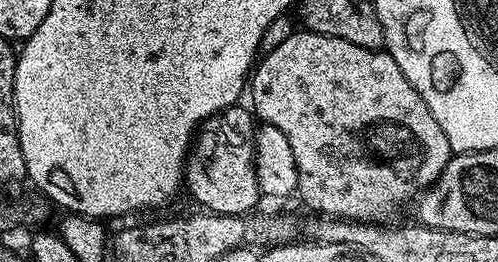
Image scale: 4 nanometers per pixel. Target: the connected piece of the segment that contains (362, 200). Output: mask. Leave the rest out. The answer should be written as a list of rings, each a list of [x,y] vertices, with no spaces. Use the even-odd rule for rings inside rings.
[[[295,30],[276,49],[257,60],[248,83],[248,99],[249,95],[253,114],[262,123],[276,125],[288,137],[288,145],[292,145],[298,170],[297,194],[314,213],[326,217],[385,224],[406,202],[417,200],[438,180],[452,154],[444,129],[436,125],[436,117],[432,117],[420,93],[416,93],[385,49],[352,45],[352,41],[315,31]]]

